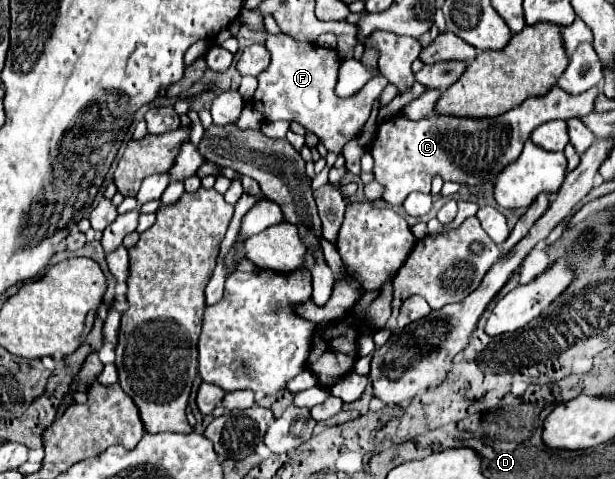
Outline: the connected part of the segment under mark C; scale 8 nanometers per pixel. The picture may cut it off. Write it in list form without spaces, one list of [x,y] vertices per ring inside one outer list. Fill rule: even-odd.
[[[555,85],[543,97],[525,99],[519,107],[513,107],[499,117],[485,119],[435,113],[421,121],[411,121],[405,113],[397,113],[391,121],[383,121],[379,125],[375,141],[369,149],[375,159],[375,181],[385,187],[383,201],[401,205],[413,191],[431,193],[431,181],[435,175],[441,175],[443,181],[455,181],[463,187],[493,183],[497,173],[501,173],[505,165],[511,165],[521,155],[521,149],[535,127],[553,119],[565,121],[591,113],[597,93],[597,87],[593,87],[581,95],[569,95]]]

